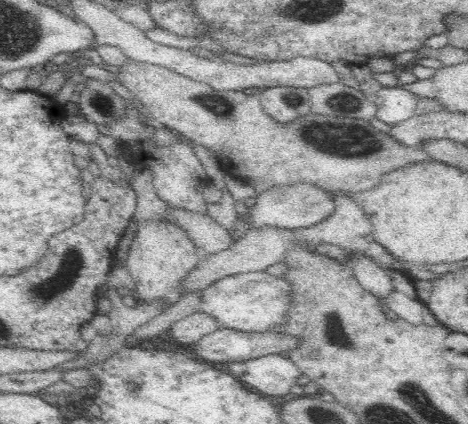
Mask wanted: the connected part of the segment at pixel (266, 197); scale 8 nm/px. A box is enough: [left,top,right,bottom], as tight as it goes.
[237,183,333,229]

